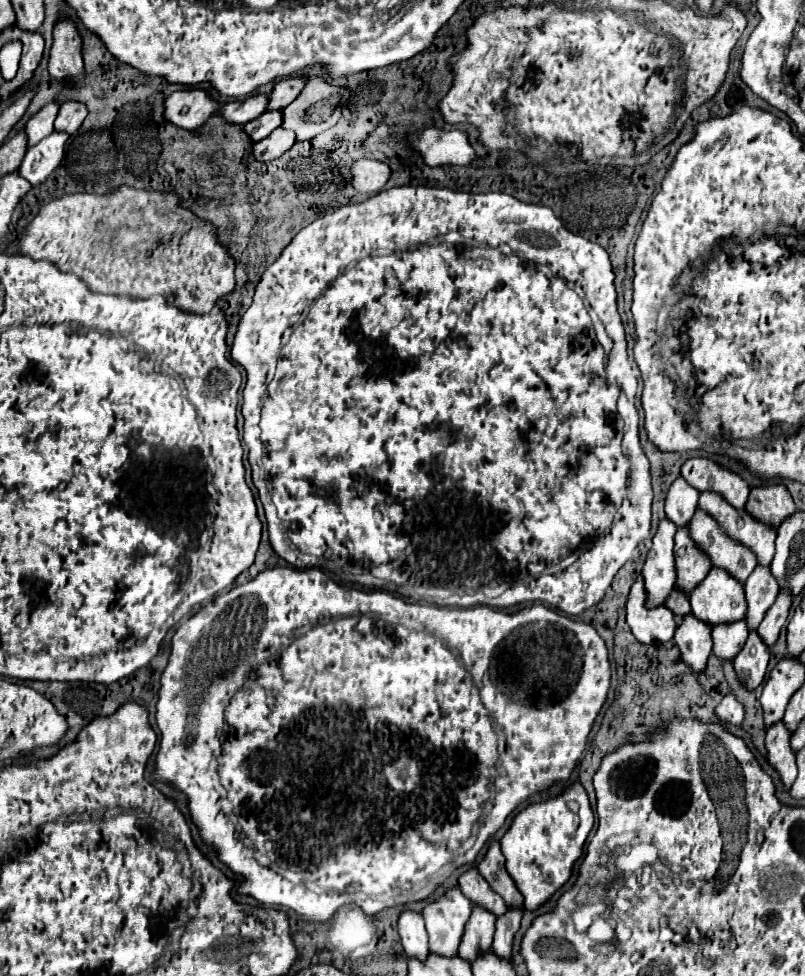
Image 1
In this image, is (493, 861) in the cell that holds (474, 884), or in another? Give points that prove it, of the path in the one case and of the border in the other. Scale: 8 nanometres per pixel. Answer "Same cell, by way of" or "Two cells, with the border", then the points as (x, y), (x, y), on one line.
Two cells, with the border (476, 866), (478, 872), (490, 885), (490, 888), (504, 899), (504, 904), (508, 908)

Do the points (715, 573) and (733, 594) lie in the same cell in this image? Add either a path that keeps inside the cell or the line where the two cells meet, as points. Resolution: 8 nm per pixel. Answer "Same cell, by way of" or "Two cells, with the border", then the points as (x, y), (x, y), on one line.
Same cell, by way of (722, 584)

